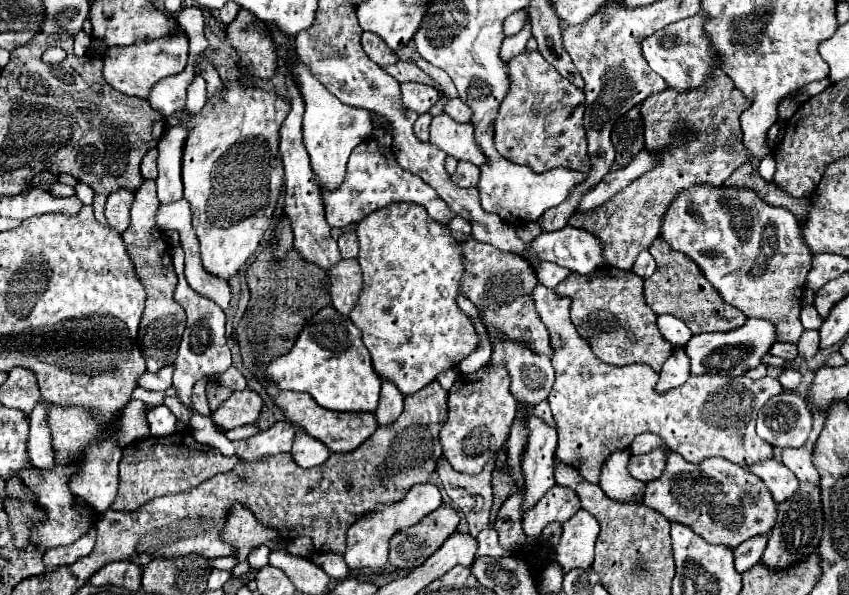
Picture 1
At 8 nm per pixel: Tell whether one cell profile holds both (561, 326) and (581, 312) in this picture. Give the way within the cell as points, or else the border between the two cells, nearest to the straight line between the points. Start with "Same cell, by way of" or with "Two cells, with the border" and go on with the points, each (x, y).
Two cells, with the border (554, 289), (554, 293), (559, 298), (568, 296), (571, 299), (570, 319), (580, 337), (583, 337), (588, 342), (589, 348), (592, 348), (593, 353)

